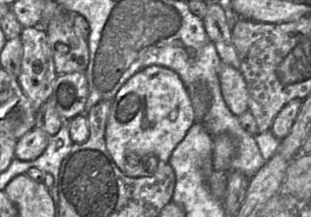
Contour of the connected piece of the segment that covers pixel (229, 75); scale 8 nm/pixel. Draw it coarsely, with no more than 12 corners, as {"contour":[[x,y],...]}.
{"contour":[[222,62],[220,83],[233,114],[249,110],[240,69]]}

